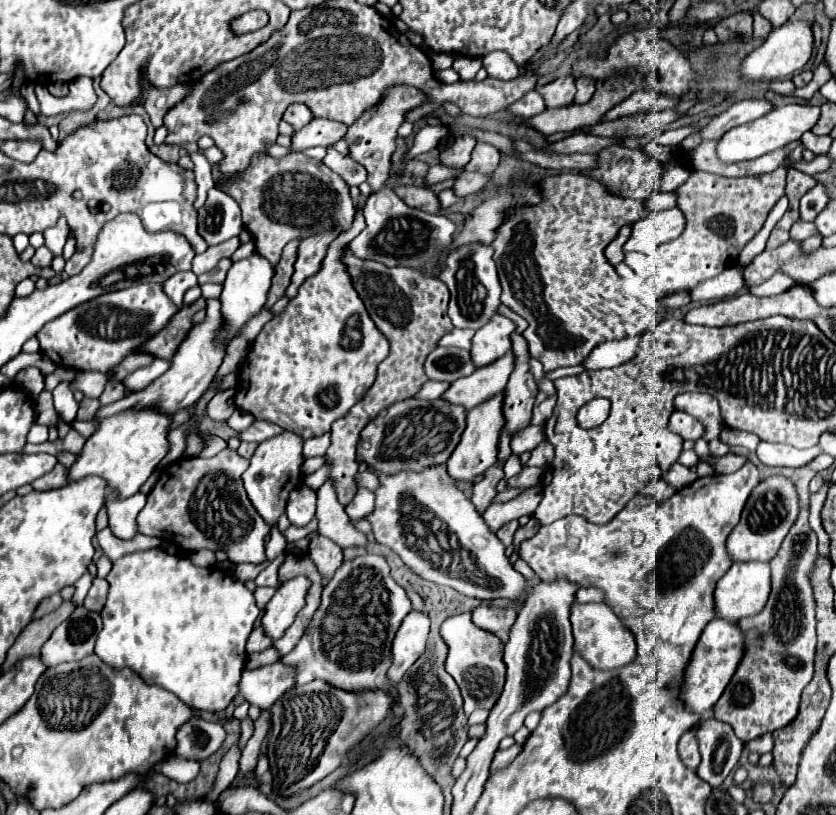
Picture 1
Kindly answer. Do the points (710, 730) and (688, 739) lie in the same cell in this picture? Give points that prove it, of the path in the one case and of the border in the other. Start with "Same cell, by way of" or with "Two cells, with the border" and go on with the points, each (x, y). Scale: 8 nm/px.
Two cells, with the border (695, 772), (697, 770), (697, 767), (699, 766), (699, 763), (701, 762), (699, 744), (696, 736), (697, 728)

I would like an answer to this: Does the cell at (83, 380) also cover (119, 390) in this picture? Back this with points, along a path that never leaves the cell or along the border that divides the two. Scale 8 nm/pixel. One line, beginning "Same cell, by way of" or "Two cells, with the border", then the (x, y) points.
Two cells, with the border (99, 398), (101, 396), (101, 393), (105, 391), (105, 385), (107, 385), (107, 381), (109, 381)

